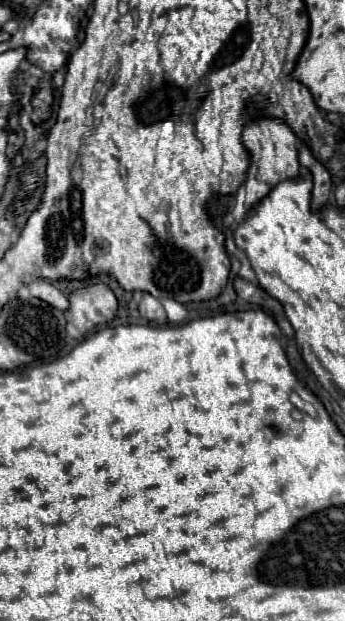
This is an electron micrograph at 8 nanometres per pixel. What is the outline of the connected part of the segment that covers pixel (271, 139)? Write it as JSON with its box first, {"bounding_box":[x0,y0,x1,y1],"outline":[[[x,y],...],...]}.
{"bounding_box":[243,117,301,211],"outline":[[[259,117],[255,121],[249,121],[243,127],[243,143],[251,153],[251,165],[245,181],[245,189],[247,189],[245,207],[247,211],[251,211],[277,183],[295,179],[301,173],[299,147],[297,147],[295,133],[281,119],[269,119],[269,117]]]}

